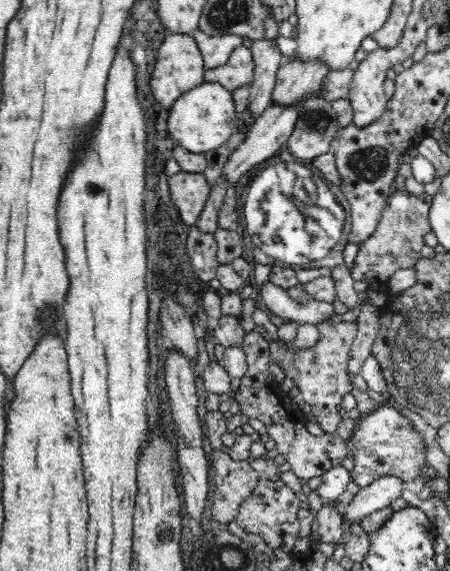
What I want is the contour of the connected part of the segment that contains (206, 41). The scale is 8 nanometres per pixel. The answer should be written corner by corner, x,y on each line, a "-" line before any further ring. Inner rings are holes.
197,29
191,36
196,41
206,69
225,65
231,55
232,49
243,45
243,37
237,35
211,37

